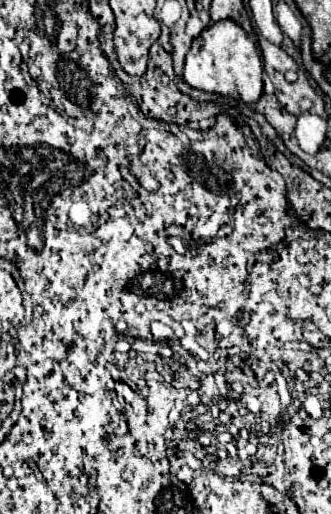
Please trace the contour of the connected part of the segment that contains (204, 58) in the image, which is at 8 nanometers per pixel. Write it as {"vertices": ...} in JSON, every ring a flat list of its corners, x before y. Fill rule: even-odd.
{"vertices":[[224,19,222,23,214,23,206,27,194,41,186,55,182,79,194,89,224,95,232,99,240,99,244,103,256,103,262,95,262,55,256,43,246,35,246,31,230,21]]}

